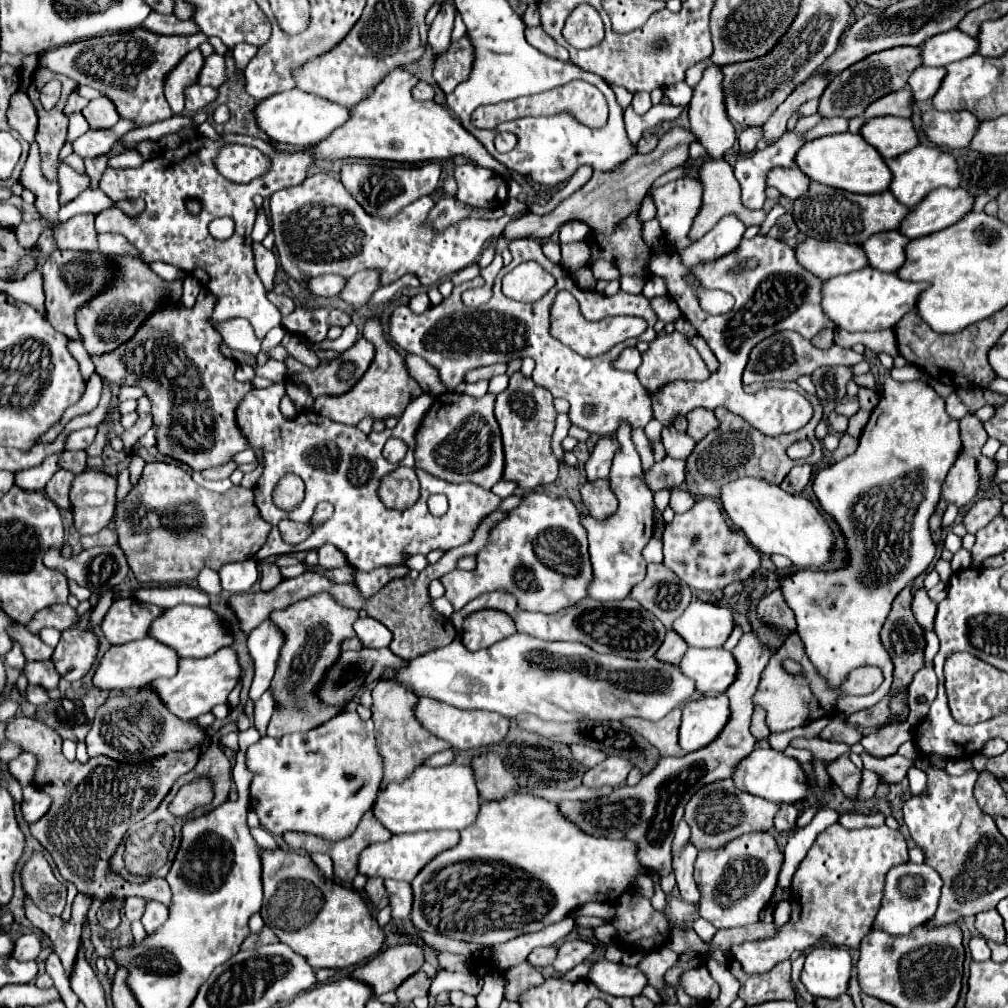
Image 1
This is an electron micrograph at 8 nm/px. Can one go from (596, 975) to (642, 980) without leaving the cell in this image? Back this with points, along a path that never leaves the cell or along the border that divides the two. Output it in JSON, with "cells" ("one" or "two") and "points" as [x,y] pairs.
{"cells":"one","points":[[619,979]]}

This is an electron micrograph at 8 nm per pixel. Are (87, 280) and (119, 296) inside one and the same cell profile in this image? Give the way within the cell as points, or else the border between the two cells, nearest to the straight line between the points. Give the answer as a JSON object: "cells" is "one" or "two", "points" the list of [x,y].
{"cells":"two","points":[[76,319],[77,310],[80,310],[80,307],[87,306],[89,302],[92,302],[92,299],[109,290],[119,277]]}

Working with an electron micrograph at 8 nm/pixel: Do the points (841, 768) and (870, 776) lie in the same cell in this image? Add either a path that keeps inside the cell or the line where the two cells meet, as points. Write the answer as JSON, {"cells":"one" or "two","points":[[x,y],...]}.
{"cells":"two","points":[[858,801],[859,790],[862,789],[863,771]]}

